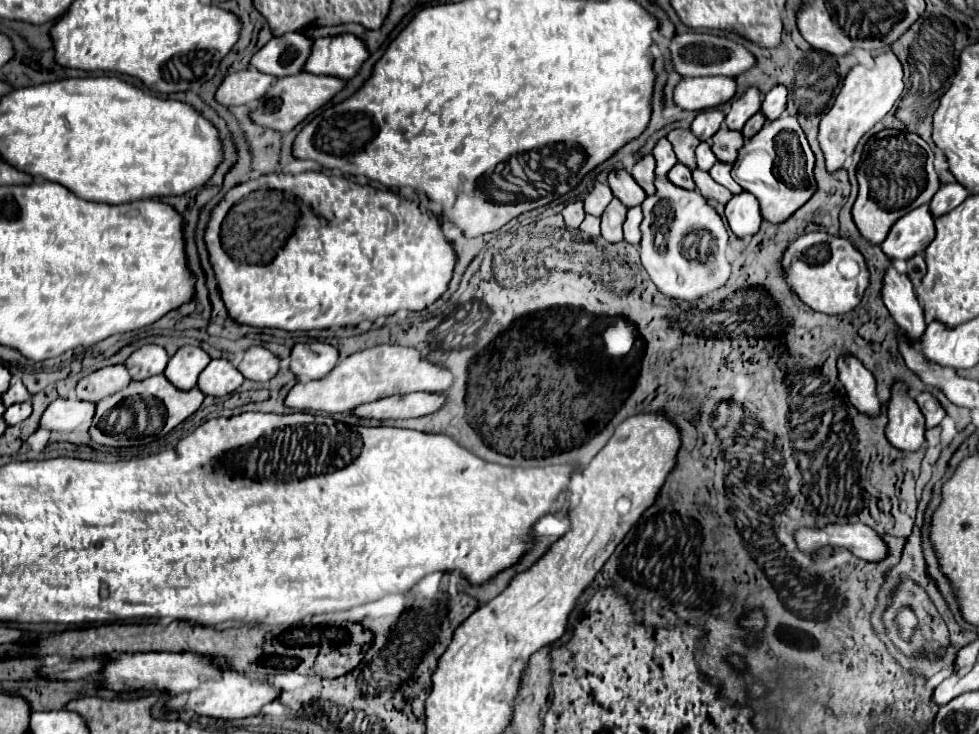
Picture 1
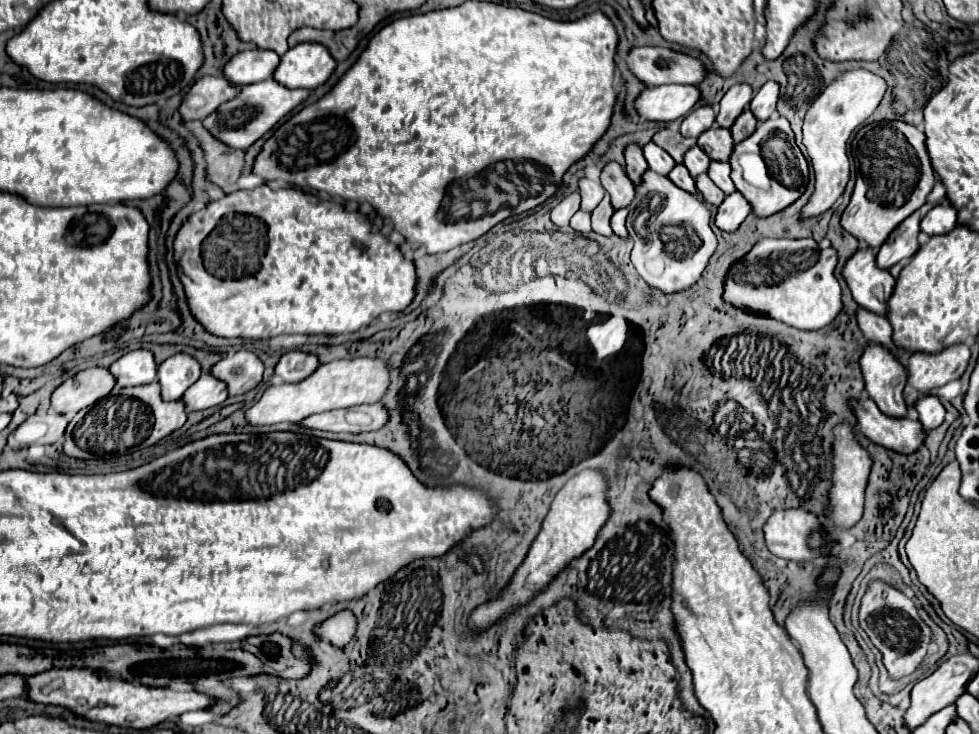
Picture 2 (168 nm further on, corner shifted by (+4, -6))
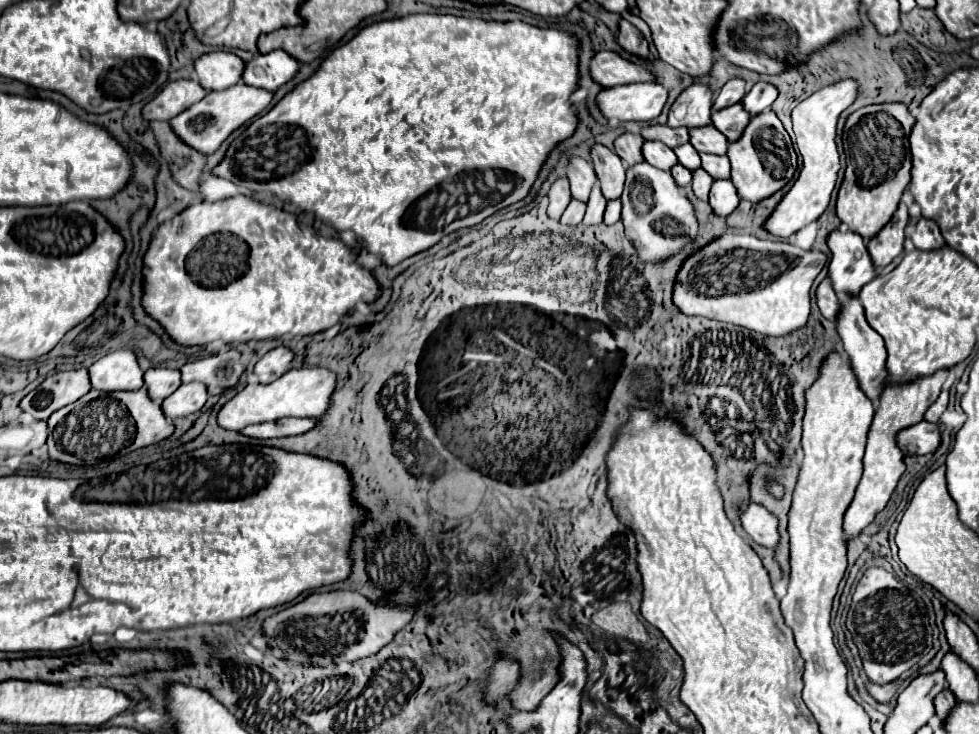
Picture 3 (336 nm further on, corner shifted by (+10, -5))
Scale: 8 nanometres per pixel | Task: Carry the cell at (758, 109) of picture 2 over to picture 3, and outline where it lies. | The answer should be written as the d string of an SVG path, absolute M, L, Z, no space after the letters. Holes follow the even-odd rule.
M757 82L751 92L743 98L743 106L751 116L761 114L765 108L769 108L777 98L777 88L767 82Z

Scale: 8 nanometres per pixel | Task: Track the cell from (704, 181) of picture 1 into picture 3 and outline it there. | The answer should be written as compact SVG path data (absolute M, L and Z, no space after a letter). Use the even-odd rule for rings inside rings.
M697 168L693 172L693 180L691 180L691 186L693 186L693 192L699 200L707 200L709 198L709 190L711 190L711 184L713 184L713 178L703 170L703 168Z

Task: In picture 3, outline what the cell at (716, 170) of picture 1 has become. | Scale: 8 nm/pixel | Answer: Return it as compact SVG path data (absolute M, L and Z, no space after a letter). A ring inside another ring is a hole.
M701 154L701 168L715 180L729 178L731 176L731 166L727 156L711 156L711 154Z

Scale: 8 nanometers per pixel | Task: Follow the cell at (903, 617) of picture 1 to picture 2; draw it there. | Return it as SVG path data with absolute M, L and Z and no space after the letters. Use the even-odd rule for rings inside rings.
M871 581L859 607L859 625L869 635L871 643L883 653L883 665L891 679L911 675L927 655L931 643L931 629L921 619L917 605L903 591L885 581Z

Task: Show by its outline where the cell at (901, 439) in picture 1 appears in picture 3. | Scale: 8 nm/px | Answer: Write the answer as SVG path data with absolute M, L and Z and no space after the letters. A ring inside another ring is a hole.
M845 298L843 302L845 302L845 316L841 314L841 318L837 320L837 332L843 340L843 350L849 356L851 368L853 368L857 380L859 380L859 388L865 392L865 396L871 402L877 402L881 398L881 392L885 390L885 384L887 384L887 378L889 378L889 372L887 372L887 366L885 366L887 350L881 342L881 336L867 324L859 298Z

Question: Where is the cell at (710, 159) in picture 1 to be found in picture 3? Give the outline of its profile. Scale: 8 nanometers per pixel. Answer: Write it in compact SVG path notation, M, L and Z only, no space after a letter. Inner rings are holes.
M683 144L675 150L677 158L679 158L679 164L683 164L685 168L689 168L691 172L697 170L701 166L701 158L699 158L699 152L691 146L691 144Z

